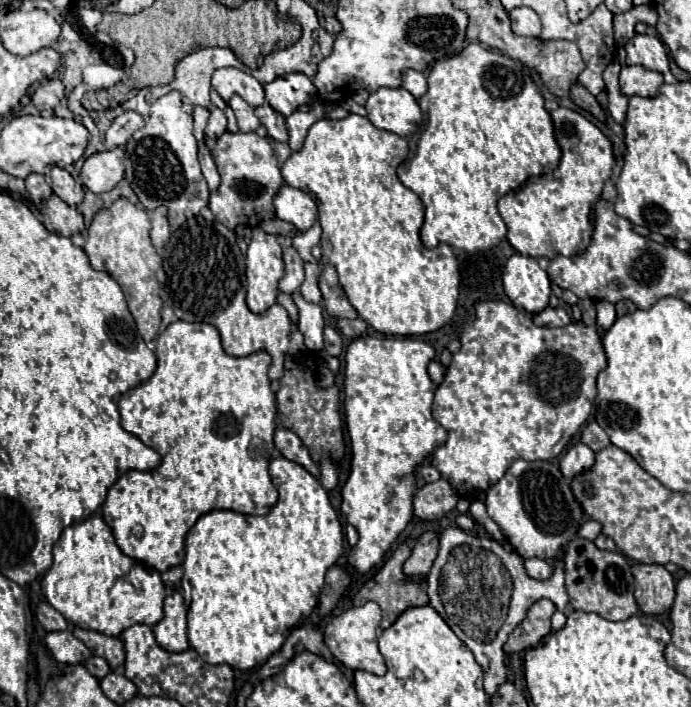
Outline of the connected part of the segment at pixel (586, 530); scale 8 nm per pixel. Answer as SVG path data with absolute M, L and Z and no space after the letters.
M583 522L581 524L581 530L577 532L577 536L581 536L581 538L589 538L589 540L595 540L597 536L599 536L599 532L601 532L601 524L599 522Z

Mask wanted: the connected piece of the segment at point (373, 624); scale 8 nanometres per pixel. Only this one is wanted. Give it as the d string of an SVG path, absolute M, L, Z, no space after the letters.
M367 602L359 608L349 608L343 614L331 618L331 622L325 626L325 644L335 656L337 662L351 670L367 670L377 676L383 676L387 672L385 660L377 648L377 632L381 622L381 608L375 602Z

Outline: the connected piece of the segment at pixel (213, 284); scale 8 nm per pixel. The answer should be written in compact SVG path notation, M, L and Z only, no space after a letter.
M189 218L185 222L185 226L179 226L173 234L171 240L165 246L163 252L163 268L167 274L167 288L169 288L169 300L173 306L173 312L179 320L185 322L207 322L213 324L219 334L221 334L221 342L227 354L231 356L247 356L253 354L257 350L265 350L271 354L273 362L269 368L269 378L271 380L279 380L283 376L283 360L285 354L297 354L301 352L303 346L303 336L299 334L299 330L291 324L287 310L279 304L273 304L267 312L263 314L253 314L247 306L245 306L245 290L243 290L243 276L245 276L245 256L239 250L237 244L237 234L229 228L225 228L221 222L217 220L205 220L205 218Z

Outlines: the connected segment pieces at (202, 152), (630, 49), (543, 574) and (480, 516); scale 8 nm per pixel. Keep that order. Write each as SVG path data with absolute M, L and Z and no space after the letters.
M205 138L199 142L199 162L201 162L201 170L203 170L203 176L205 176L207 184L209 184L209 188L215 190L217 184L219 184L219 174L217 174L213 156L211 156L211 148L209 148Z
M635 34L631 40L627 40L625 44L625 64L637 64L643 66L647 70L659 72L667 78L667 82L675 82L675 78L671 80L671 72L669 72L669 56L667 50L663 46L663 42L657 36L647 36L647 34Z
M527 558L523 560L525 562L525 568L527 568L527 574L531 578L537 578L537 580L547 580L551 576L551 566L545 562L545 560L539 560L539 558Z
M475 500L475 502L471 502L471 508L469 508L469 514L473 516L473 520L477 520L497 542L505 542L505 536L501 534L501 528L487 516L487 512L485 512L485 504L481 502L481 500Z

